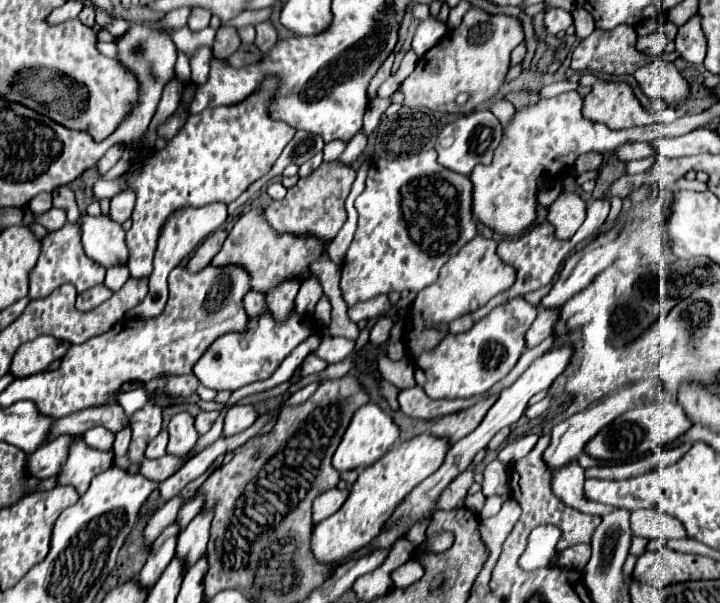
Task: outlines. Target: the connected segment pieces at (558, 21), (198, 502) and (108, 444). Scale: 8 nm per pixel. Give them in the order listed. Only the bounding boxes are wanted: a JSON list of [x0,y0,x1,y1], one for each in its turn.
[[544,9,574,35],[178,495,204,529],[82,427,114,449]]

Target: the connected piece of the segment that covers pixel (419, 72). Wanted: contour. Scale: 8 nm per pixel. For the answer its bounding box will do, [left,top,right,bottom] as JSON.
[402,9,524,113]

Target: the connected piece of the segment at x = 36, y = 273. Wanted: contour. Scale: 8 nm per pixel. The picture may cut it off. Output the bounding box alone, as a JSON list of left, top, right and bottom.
[30,223,106,299]

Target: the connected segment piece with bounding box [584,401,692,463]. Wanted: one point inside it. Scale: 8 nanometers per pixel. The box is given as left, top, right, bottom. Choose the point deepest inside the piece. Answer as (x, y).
(626, 439)

